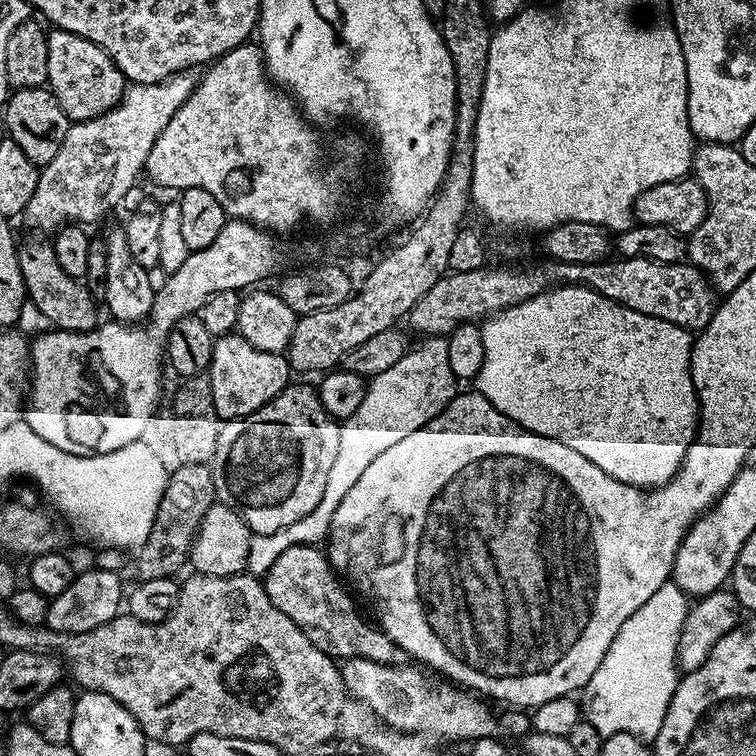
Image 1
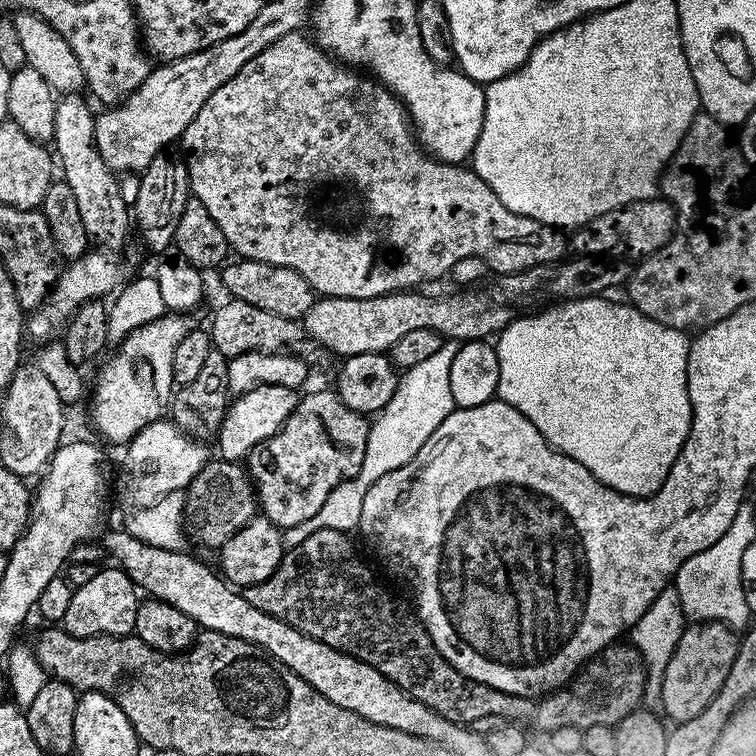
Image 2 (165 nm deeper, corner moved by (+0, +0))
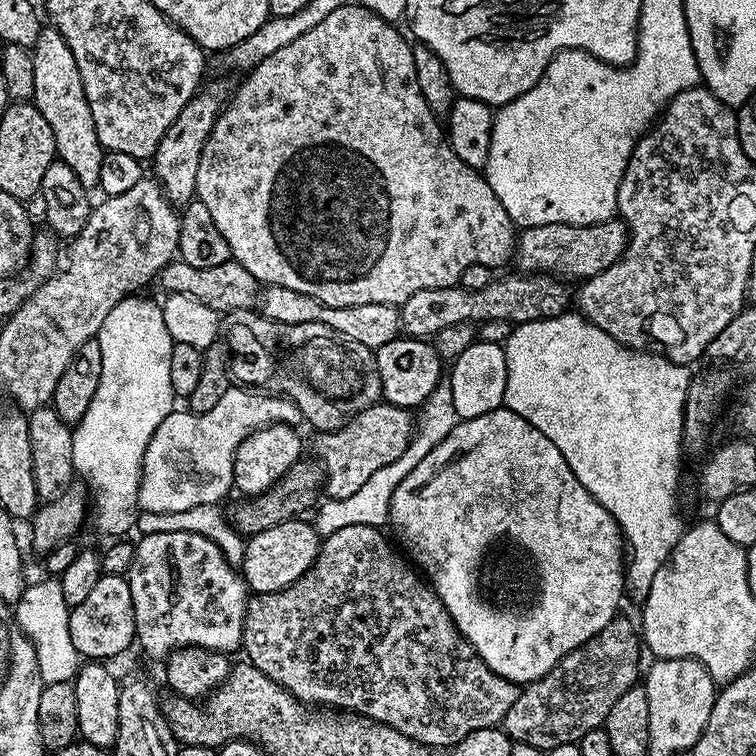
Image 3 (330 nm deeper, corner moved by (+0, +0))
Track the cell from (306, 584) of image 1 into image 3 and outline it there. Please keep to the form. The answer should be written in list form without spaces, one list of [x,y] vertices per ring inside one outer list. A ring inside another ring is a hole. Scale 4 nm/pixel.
[[[342,526],[342,530],[334,530],[334,534],[323,537],[316,561],[306,574],[302,574],[302,578],[277,592],[255,593],[249,599],[248,613],[244,619],[242,648],[243,651],[248,651],[247,663],[262,670],[266,678],[278,682],[278,686],[285,688],[294,699],[302,701],[303,704],[327,706],[329,709],[343,710],[348,714],[359,714],[369,720],[375,720],[377,724],[388,724],[394,730],[406,734],[412,740],[417,740],[419,744],[427,744],[433,750],[451,749],[462,738],[466,738],[466,734],[474,730],[503,725],[510,706],[513,706],[520,697],[521,685],[494,674],[494,670],[486,666],[486,662],[476,653],[472,643],[460,633],[458,626],[450,618],[446,606],[440,601],[427,579],[409,563],[405,553],[397,550],[393,541],[391,539],[388,541],[382,533],[380,528],[374,526]]]

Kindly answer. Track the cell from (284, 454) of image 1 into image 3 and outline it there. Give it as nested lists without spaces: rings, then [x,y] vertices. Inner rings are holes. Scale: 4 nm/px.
[[[377,402],[372,407],[362,410],[358,415],[352,417],[347,424],[340,428],[335,428],[333,432],[320,432],[320,441],[316,444],[315,455],[318,457],[321,466],[324,468],[324,486],[327,495],[333,500],[350,498],[350,494],[358,494],[366,482],[370,482],[370,477],[377,470],[382,470],[382,466],[390,466],[410,446],[414,435],[414,416],[409,409],[399,408],[387,402]]]

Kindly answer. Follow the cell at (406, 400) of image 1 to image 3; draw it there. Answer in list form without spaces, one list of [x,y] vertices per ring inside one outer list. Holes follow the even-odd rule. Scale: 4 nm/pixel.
[[[441,382],[434,390],[434,394],[430,394],[428,401],[419,409],[418,423],[415,425],[412,441],[410,446],[406,446],[402,458],[390,462],[390,466],[382,466],[382,470],[377,470],[370,477],[370,482],[366,482],[366,486],[358,490],[358,494],[350,494],[350,498],[341,500],[325,499],[314,512],[316,531],[321,537],[325,537],[334,534],[334,530],[342,530],[342,526],[380,528],[387,525],[390,502],[394,490],[398,490],[398,484],[410,474],[410,470],[414,470],[414,466],[418,466],[418,462],[422,462],[422,458],[426,458],[426,454],[430,454],[430,450],[434,450],[434,446],[438,446],[438,442],[442,442],[442,438],[446,438],[446,434],[450,434],[450,430],[454,430],[457,422],[458,417],[454,410],[454,398],[450,394],[450,386],[446,382]]]

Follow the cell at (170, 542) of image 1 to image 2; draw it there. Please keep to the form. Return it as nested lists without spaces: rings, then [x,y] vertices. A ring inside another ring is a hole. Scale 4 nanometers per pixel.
[[[209,459],[184,492],[186,536],[204,548],[218,550],[258,514],[258,497],[243,463],[235,460]]]

